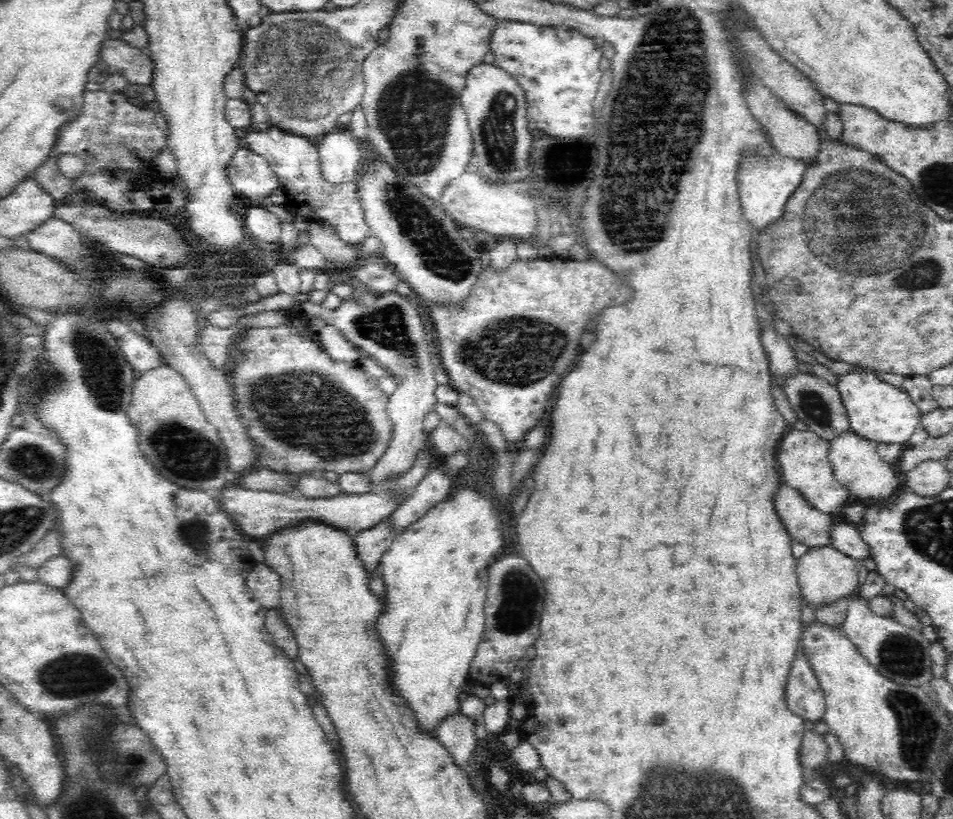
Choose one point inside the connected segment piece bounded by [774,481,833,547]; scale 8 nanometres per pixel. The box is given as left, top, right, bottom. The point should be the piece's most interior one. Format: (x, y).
(805, 524)

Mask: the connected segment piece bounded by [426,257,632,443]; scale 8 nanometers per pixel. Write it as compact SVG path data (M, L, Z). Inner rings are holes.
M554 257L547 260L530 259L522 261L516 259L515 263L503 273L496 273L491 266L486 267L480 273L480 278L476 281L475 287L471 290L470 296L457 307L440 307L440 305L427 305L426 308L430 312L432 319L433 330L437 335L437 346L439 348L439 357L441 358L442 366L448 372L450 377L449 385L451 385L457 392L465 392L469 394L473 401L478 405L486 420L492 420L502 430L504 438L509 443L518 442L518 440L525 439L525 435L536 424L542 420L542 414L551 405L552 392L556 391L556 386L560 384L560 380L564 378L564 374L568 372L568 368L574 364L576 356L578 356L578 348L582 342L582 334L586 328L592 326L592 322L600 316L600 312L608 306L616 306L616 304L624 304L632 300L632 288L626 286L610 268L606 268L604 264L596 262L596 260L576 260L572 258L561 259Z

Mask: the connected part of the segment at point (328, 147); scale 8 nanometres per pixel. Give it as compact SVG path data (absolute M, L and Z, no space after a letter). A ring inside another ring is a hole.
M348 128L334 129L319 143L320 168L328 182L340 184L356 177L361 147Z

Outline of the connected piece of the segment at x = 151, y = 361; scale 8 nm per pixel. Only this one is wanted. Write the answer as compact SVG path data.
M130 329L119 340L126 360L129 360L134 370L145 373L154 367L164 365L161 352L144 332L137 333Z

